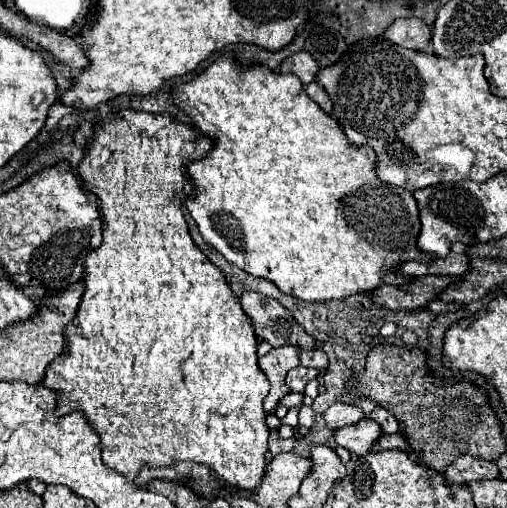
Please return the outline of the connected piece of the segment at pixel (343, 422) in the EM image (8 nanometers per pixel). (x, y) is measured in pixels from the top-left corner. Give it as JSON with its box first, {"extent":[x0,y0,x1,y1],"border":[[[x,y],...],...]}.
{"extent":[323,404,363,430],"border":[[[333,404],[331,408],[325,410],[323,418],[325,418],[329,428],[337,430],[337,428],[359,422],[363,418],[363,412],[357,406],[351,406],[351,404]]]}

